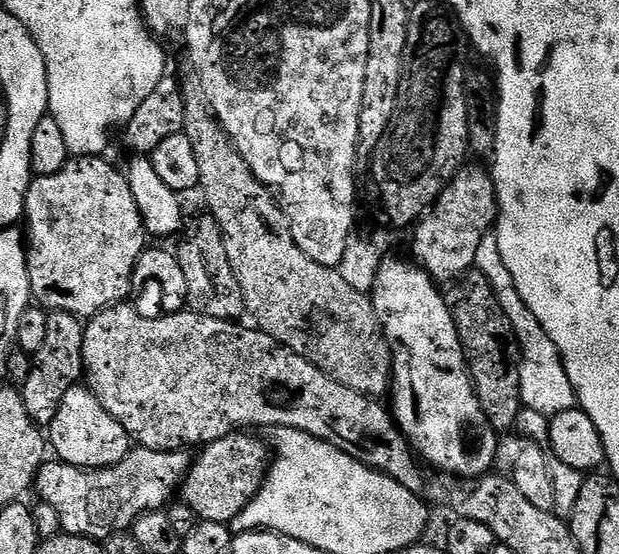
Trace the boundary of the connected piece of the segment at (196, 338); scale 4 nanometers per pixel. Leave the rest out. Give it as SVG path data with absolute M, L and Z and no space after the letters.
M129 306L108 307L107 310L101 311L88 320L85 329L85 340L83 341L83 375L86 380L89 378L87 386L99 401L99 405L103 405L103 409L107 409L107 413L111 413L111 417L115 417L115 421L119 421L119 425L123 425L123 429L129 434L130 440L136 446L155 449L156 451L183 451L186 449L200 449L206 443L219 441L219 437L235 435L244 432L246 429L257 429L253 427L299 429L303 433L311 433L311 437L319 437L319 441L327 441L327 445L335 445L335 449L347 453L355 461L362 463L364 467L396 479L397 483L403 485L412 495L424 496L426 494L426 468L419 462L417 452L405 440L404 433L398 429L390 408L386 404L385 407L381 404L384 402L359 393L355 389L347 389L347 385L339 385L339 381L327 377L327 373L323 373L318 367L311 365L311 361L307 361L303 357L299 357L299 353L287 349L279 341L275 341L275 337L258 331L256 326L240 327L242 325L240 322L220 319L219 317L207 317L192 309L161 313L158 314L158 319L148 319L147 316L140 315L135 308Z

